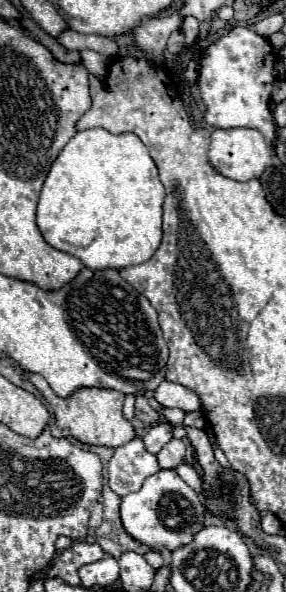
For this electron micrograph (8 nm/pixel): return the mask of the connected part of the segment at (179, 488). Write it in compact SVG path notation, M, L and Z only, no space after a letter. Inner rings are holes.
M162 469L156 475L150 475L142 489L136 493L130 493L122 499L120 505L120 515L122 515L122 525L128 531L128 535L136 537L140 543L148 545L150 549L178 549L180 545L186 545L188 541L192 541L192 537L202 529L202 521L204 521L204 503L202 497L190 489L176 471L172 469ZM186 499L192 505L192 523L184 519L182 509L178 507L178 501Z

